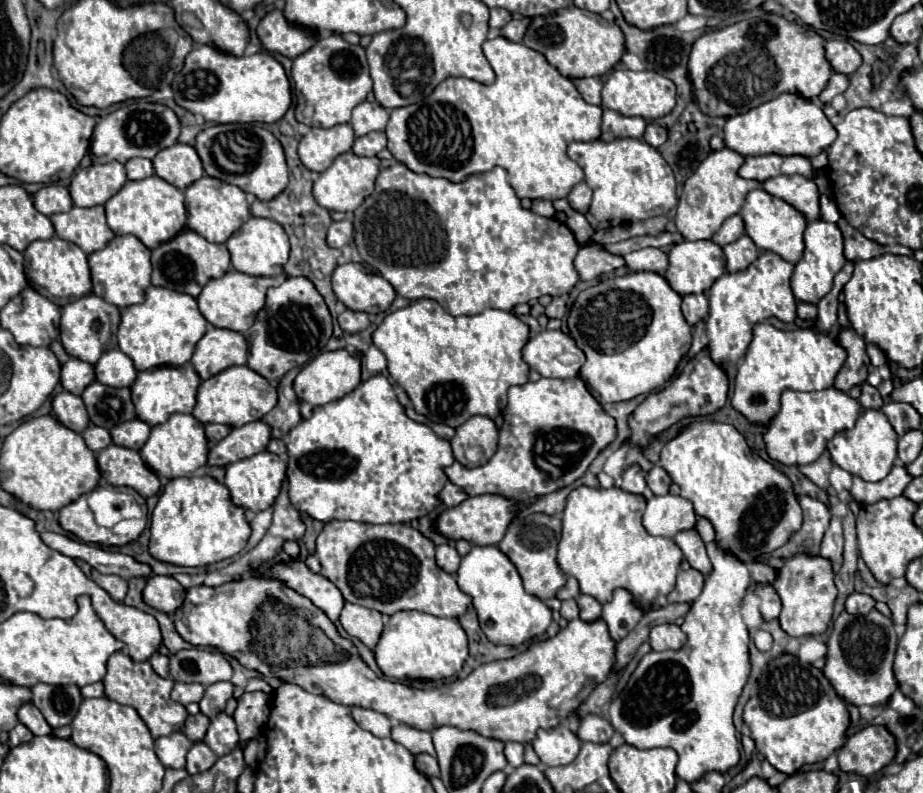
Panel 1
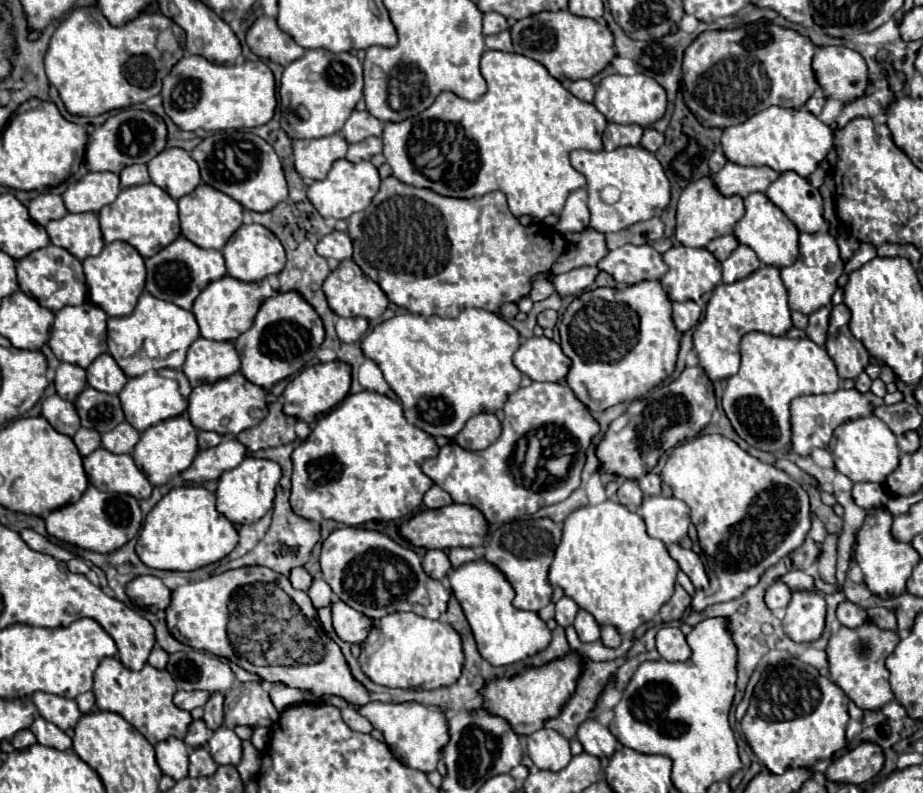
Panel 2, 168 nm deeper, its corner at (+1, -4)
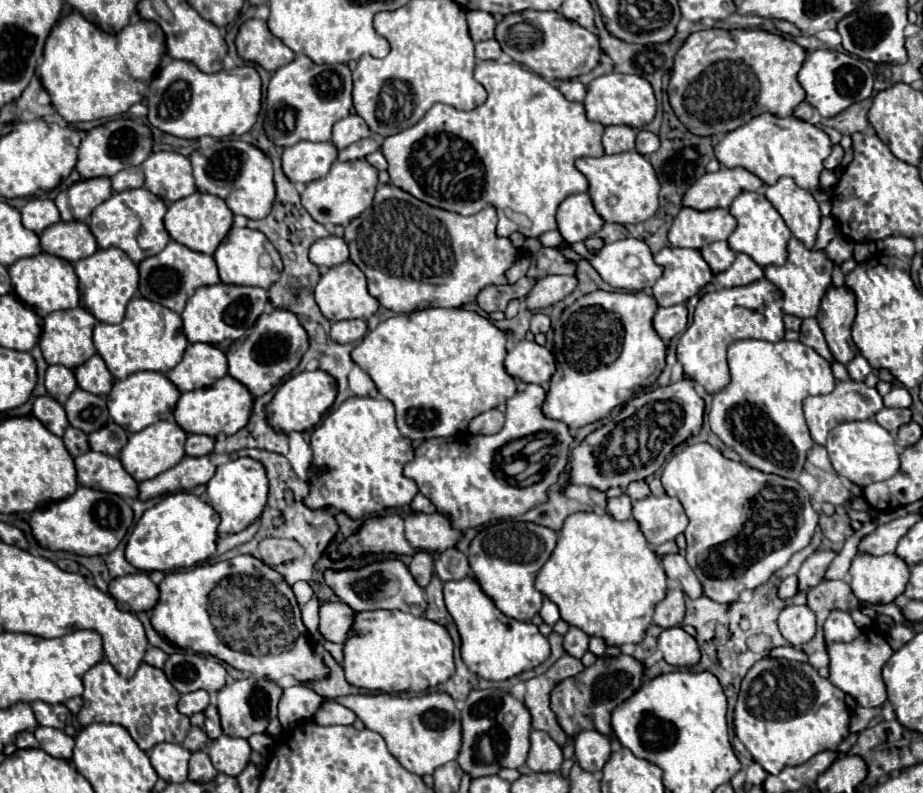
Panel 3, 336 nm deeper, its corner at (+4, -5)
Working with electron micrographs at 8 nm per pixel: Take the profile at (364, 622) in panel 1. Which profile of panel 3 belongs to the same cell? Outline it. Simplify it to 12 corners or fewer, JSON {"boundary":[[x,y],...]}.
{"boundary":[[341,601],[323,603],[319,631],[347,641],[355,611]]}

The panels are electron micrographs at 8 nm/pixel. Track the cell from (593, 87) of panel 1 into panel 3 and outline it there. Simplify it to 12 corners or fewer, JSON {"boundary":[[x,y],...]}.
{"boundary":[[565,81],[559,91],[569,101],[583,101],[587,87],[579,81]]}

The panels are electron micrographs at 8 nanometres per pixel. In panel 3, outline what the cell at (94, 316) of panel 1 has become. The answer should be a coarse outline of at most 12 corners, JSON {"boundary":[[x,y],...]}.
{"boundary":[[83,307],[45,317],[49,365],[75,369],[97,353],[97,319]]}

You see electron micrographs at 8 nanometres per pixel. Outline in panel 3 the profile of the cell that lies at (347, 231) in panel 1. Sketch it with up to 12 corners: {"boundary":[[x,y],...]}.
{"boundary":[[343,237],[317,239],[309,259],[317,267],[335,267],[349,259]]}

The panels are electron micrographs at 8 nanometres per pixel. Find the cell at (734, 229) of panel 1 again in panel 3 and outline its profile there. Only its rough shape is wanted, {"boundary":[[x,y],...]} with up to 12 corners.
{"boundary":[[727,241],[703,247],[701,255],[713,273],[733,263],[735,251]]}

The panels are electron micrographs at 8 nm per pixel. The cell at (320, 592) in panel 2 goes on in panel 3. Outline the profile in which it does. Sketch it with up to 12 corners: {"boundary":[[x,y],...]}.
{"boundary":[[317,597],[301,607],[303,623],[313,635],[319,627]]}

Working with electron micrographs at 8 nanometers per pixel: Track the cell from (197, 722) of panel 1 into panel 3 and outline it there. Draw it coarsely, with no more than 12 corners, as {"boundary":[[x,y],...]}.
{"boundary":[[191,727],[183,741],[189,751],[205,749],[209,737],[201,727]]}

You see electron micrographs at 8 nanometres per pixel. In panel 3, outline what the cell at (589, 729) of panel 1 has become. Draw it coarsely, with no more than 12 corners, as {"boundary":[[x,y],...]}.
{"boundary":[[585,729],[575,737],[575,757],[585,771],[599,771],[611,739]]}

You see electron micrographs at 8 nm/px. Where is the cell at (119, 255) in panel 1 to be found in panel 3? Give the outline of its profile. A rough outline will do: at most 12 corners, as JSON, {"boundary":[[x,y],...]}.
{"boundary":[[121,249],[77,261],[81,305],[121,323],[139,287]]}

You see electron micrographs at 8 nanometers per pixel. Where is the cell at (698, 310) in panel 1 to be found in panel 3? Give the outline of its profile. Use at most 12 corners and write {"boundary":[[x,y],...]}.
{"boundary":[[685,305],[659,307],[653,327],[667,343],[687,329]]}

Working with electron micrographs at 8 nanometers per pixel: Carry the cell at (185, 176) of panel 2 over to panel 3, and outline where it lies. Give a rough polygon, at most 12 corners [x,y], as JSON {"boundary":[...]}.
{"boundary":[[151,153],[145,187],[165,203],[197,191],[181,153]]}

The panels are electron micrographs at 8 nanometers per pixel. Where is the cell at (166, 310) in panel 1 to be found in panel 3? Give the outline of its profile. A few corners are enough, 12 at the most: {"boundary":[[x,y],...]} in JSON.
{"boundary":[[133,297],[93,341],[115,379],[171,371],[189,341],[181,317]]}

